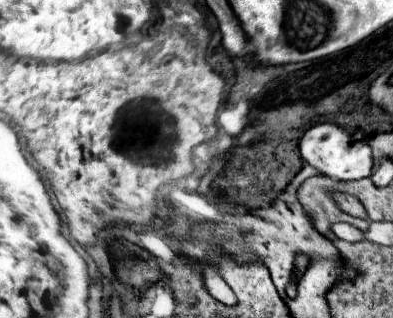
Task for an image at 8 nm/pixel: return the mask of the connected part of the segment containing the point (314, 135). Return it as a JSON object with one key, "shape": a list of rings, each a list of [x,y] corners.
{"shape":[[[321,123],[311,127],[301,143],[301,157],[313,165],[319,173],[327,175],[327,177],[335,177],[339,181],[349,181],[349,179],[363,179],[371,175],[371,167],[373,167],[373,157],[371,157],[371,149],[369,149],[369,137],[365,133],[355,133],[349,135],[343,127],[331,125],[331,123]]]}

